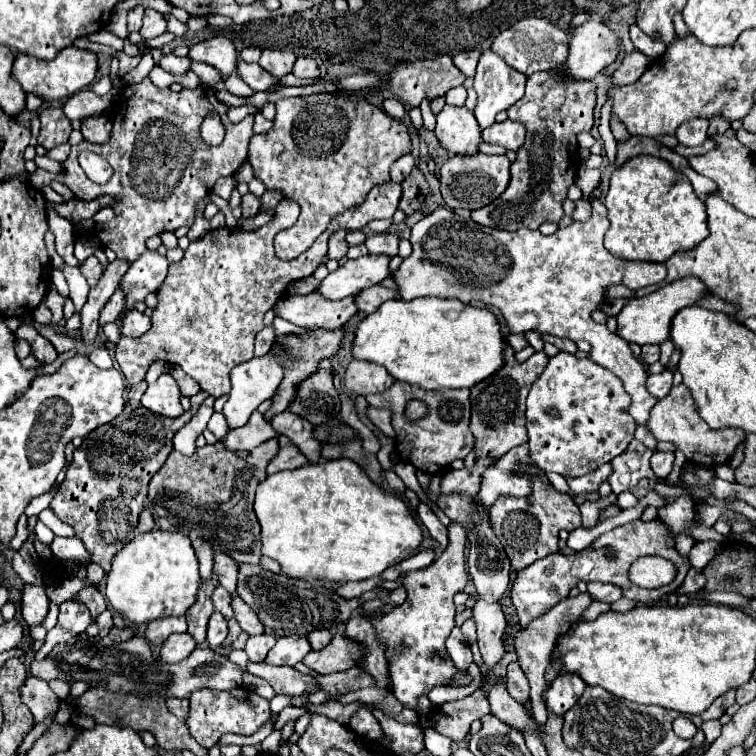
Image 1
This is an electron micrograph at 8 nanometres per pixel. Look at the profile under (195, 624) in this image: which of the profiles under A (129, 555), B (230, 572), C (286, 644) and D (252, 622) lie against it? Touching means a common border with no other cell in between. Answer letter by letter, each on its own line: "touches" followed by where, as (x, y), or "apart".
A: touches (195, 599)
B: touches (216, 578)
C: apart
D: apart

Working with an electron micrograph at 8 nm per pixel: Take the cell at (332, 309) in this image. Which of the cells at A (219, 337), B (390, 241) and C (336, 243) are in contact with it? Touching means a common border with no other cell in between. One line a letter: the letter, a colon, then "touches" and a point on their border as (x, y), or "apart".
A: touches (278, 300)
B: apart
C: apart

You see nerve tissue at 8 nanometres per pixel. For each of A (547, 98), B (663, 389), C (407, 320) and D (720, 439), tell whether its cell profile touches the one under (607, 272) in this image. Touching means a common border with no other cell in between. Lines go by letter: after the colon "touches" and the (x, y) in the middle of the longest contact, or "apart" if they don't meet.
A: touches (500, 228)
B: touches (648, 390)
C: touches (438, 297)
D: touches (650, 412)

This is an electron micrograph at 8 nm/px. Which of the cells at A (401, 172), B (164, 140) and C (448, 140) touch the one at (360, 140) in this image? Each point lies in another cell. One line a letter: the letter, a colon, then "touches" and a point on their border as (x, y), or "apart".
A: touches (394, 162)
B: touches (248, 147)
C: apart

